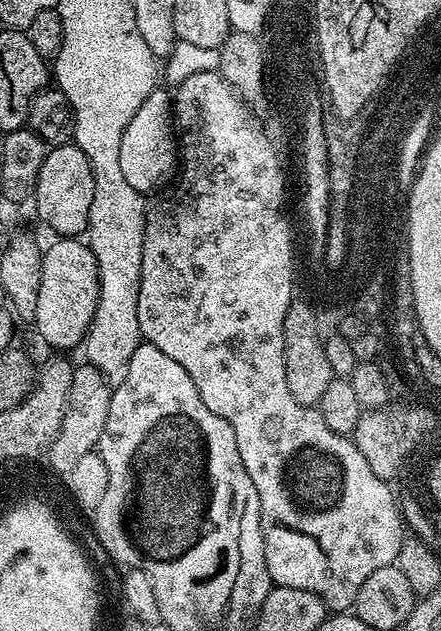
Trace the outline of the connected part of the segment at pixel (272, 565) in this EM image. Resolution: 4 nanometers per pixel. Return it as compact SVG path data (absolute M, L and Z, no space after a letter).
M202 71L199 75L191 75L191 79L183 79L183 83L176 86L175 89L175 96L173 97L173 120L175 122L175 136L179 146L179 177L181 173L181 182L174 187L173 194L170 197L163 198L158 205L150 204L145 215L143 267L141 268L141 278L139 279L139 331L141 332L141 340L146 345L159 347L159 351L163 351L163 355L168 355L170 359L175 359L175 363L179 363L179 367L183 367L183 371L187 371L187 375L191 375L191 383L195 383L196 389L199 390L199 399L203 399L203 403L207 403L207 407L215 415L219 415L219 419L227 419L227 423L231 423L231 431L235 431L235 443L239 447L239 459L243 459L243 467L247 467L247 475L251 475L251 483L255 483L255 491L259 491L263 551L265 552L265 562L267 563L269 578L272 579L274 586L299 587L299 591L311 591L311 595L319 595L319 599L323 599L326 610L349 611L352 610L355 603L355 595L359 595L359 587L363 587L364 581L375 571L379 571L379 567L392 565L396 562L399 555L399 547L407 536L407 525L405 521L404 523L401 522L401 509L397 506L397 501L393 498L392 491L389 490L392 489L390 482L380 478L379 475L375 475L375 471L371 471L367 459L363 459L362 453L359 452L359 447L355 447L352 439L344 433L331 431L331 427L327 427L327 423L323 423L323 415L320 408L299 404L295 399L295 395L291 395L291 390L287 388L287 371L285 370L285 360L283 359L283 319L287 319L285 300L294 294L295 288L289 283L288 233L286 233L285 222L277 212L277 206L279 206L281 199L281 180L277 173L276 162L273 160L273 153L270 152L269 145L266 145L265 136L263 136L263 131L260 130L260 125L254 124L250 120L249 113L246 113L246 109L242 109L241 105L233 100L229 89L225 85L222 85L223 80L224 78L221 77L219 72Z

